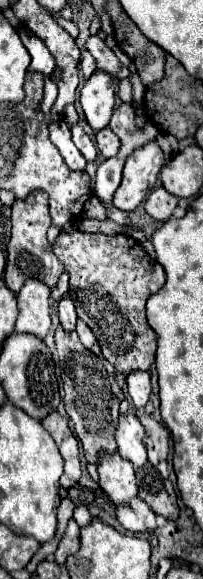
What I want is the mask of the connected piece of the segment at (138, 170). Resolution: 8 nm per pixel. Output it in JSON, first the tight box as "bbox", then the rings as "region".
{"bbox":[112,140,164,210],"region":[[[150,140],[148,144],[136,148],[126,158],[122,182],[114,192],[112,204],[120,210],[134,210],[146,198],[146,194],[152,192],[162,166],[164,154],[156,140]]]}

